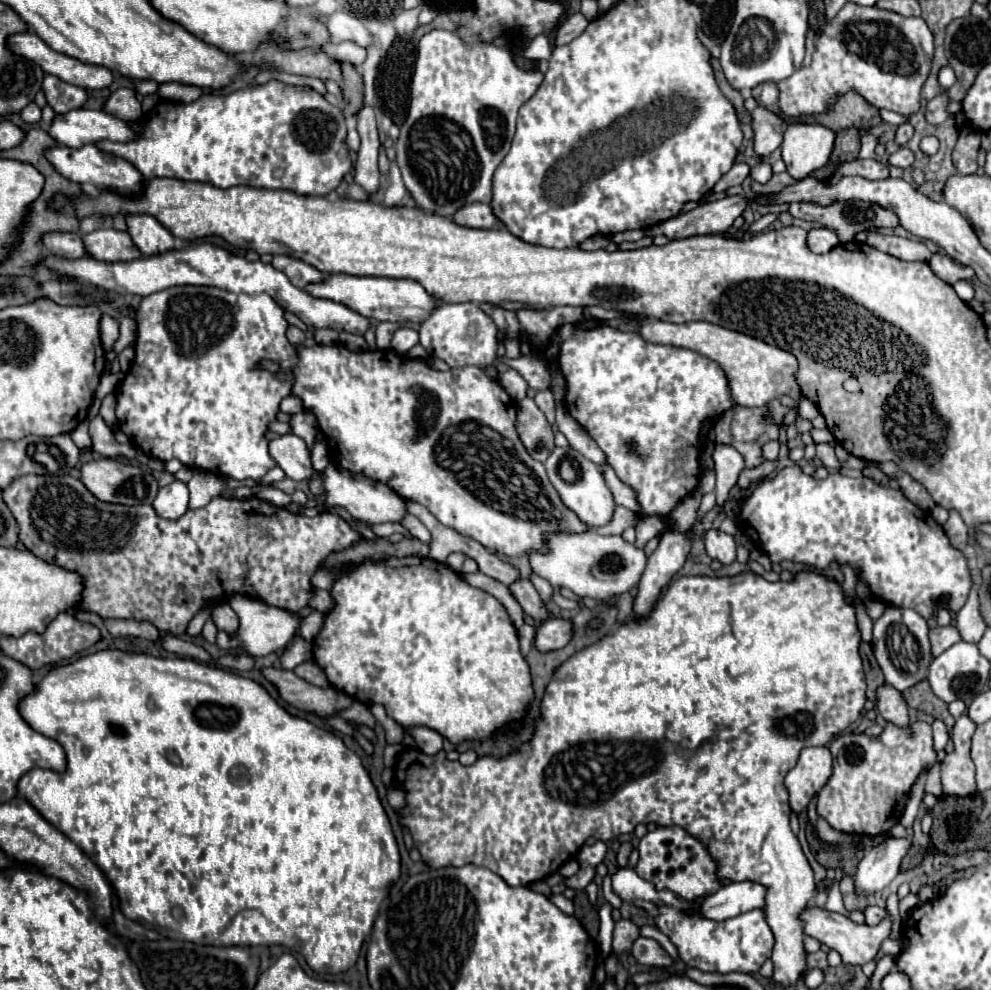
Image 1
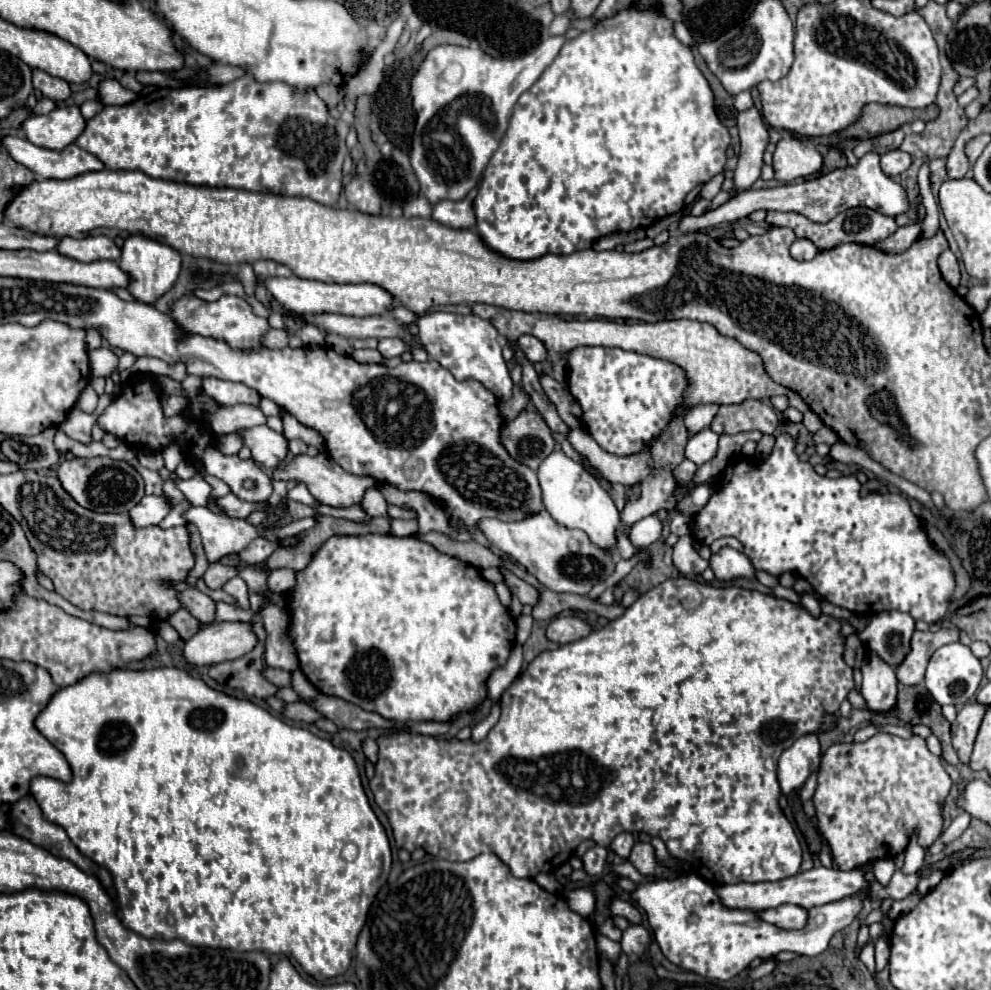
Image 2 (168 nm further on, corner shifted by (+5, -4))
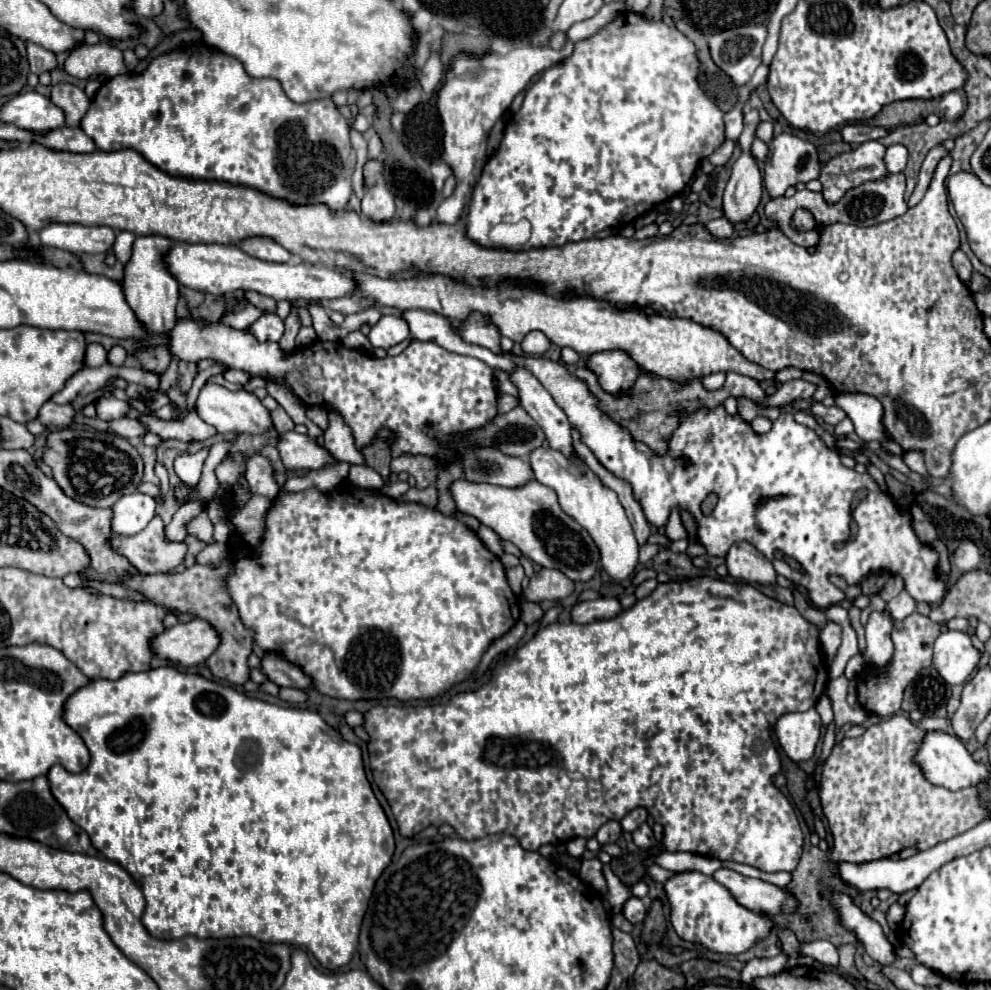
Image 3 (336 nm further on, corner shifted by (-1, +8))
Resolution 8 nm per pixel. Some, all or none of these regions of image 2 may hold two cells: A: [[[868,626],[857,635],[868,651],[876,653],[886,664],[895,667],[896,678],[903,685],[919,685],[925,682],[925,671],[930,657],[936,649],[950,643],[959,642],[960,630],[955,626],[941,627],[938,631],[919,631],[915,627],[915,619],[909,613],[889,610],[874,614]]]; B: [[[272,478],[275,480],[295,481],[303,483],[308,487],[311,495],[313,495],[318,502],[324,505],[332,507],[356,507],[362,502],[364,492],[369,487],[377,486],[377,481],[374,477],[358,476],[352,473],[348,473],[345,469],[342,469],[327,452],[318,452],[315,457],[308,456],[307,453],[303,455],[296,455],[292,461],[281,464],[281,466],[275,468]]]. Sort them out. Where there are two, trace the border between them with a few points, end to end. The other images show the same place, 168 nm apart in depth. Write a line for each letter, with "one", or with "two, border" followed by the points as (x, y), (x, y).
A: two, border (916, 629), (910, 637), (909, 650), (897, 668)
B: one

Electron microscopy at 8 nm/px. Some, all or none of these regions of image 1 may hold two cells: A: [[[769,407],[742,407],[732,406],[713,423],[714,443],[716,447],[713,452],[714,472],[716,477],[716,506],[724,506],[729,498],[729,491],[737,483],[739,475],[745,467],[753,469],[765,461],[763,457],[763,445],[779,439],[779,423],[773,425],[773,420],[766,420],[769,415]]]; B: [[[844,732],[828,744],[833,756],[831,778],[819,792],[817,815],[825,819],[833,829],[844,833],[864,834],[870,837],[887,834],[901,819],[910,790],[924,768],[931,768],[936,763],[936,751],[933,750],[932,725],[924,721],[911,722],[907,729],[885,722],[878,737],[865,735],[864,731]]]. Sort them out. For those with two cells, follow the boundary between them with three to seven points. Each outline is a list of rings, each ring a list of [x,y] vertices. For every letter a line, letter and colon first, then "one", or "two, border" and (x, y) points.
A: two, border (716, 445), (731, 445), (743, 458), (746, 466)
B: one

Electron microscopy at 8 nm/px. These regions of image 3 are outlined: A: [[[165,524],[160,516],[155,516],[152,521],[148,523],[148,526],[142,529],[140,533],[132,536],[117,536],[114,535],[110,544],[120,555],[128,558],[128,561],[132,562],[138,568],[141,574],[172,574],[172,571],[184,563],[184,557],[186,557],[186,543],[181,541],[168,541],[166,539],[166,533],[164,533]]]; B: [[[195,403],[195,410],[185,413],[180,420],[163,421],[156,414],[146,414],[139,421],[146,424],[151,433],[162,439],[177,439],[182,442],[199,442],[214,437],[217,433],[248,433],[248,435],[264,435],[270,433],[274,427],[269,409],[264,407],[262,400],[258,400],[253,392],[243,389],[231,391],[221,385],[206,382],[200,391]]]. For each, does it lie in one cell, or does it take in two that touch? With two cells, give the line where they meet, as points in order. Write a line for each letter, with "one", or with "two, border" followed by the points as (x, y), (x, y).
A: one
B: two, border (196, 410), (207, 422), (218, 432)

